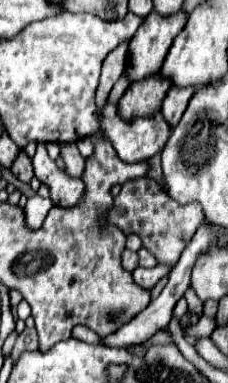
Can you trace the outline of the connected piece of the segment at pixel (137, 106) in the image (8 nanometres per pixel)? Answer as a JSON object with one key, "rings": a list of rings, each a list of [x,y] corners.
{"rings":[[[157,76],[131,82],[119,100],[121,116],[125,120],[135,120],[139,116],[149,116],[161,110],[161,102],[171,86],[173,84],[169,84],[169,80],[157,80]]]}

